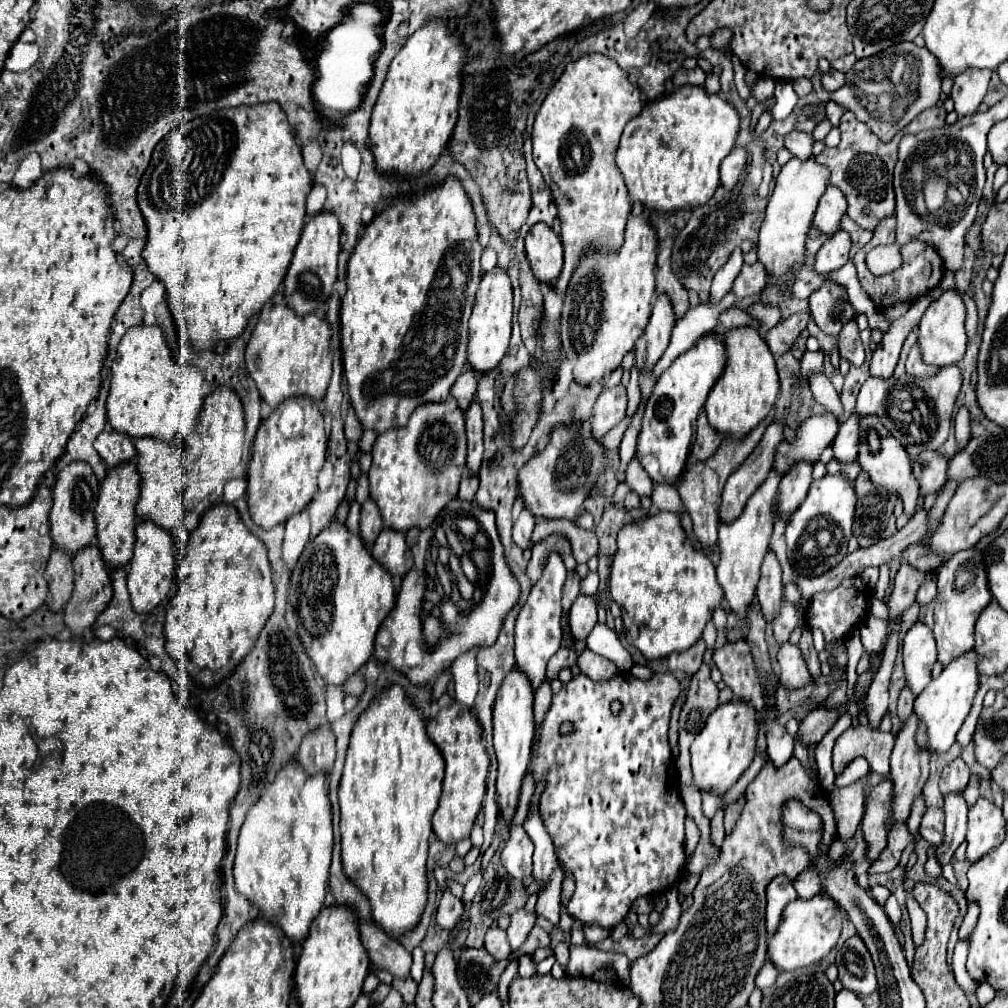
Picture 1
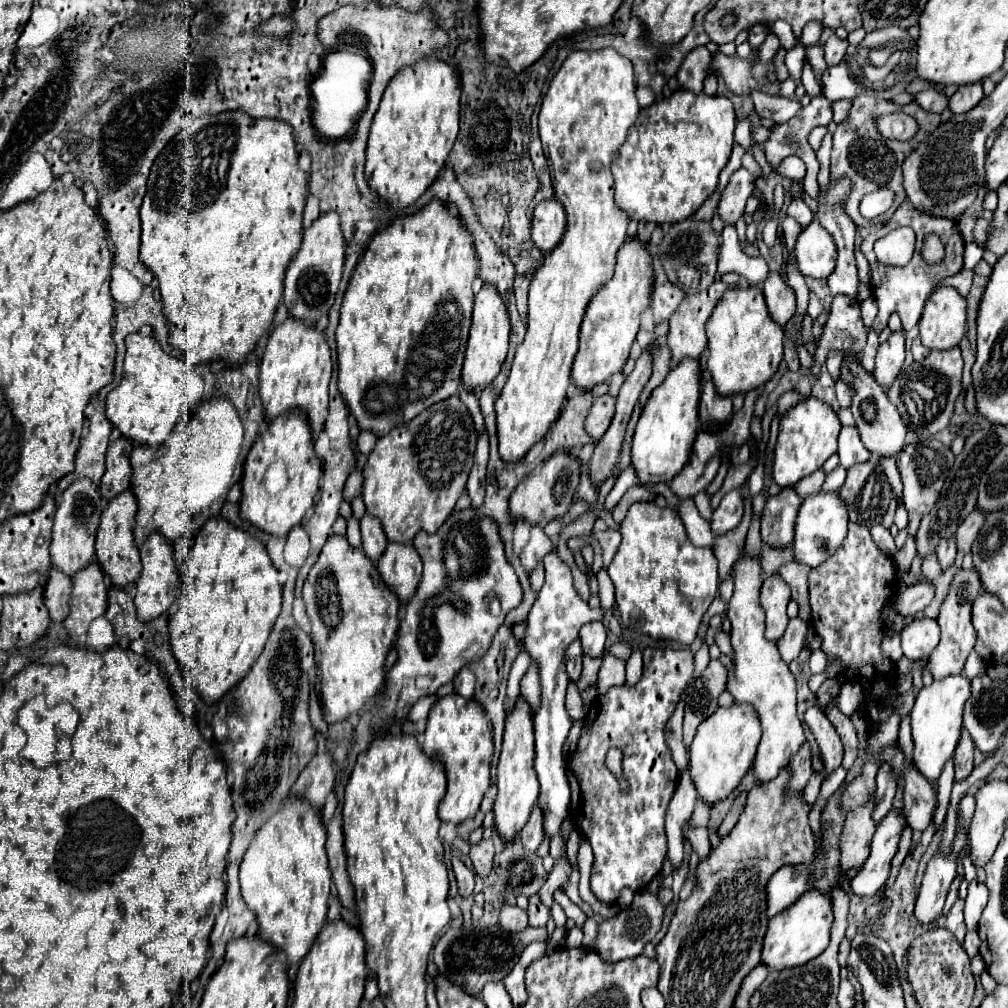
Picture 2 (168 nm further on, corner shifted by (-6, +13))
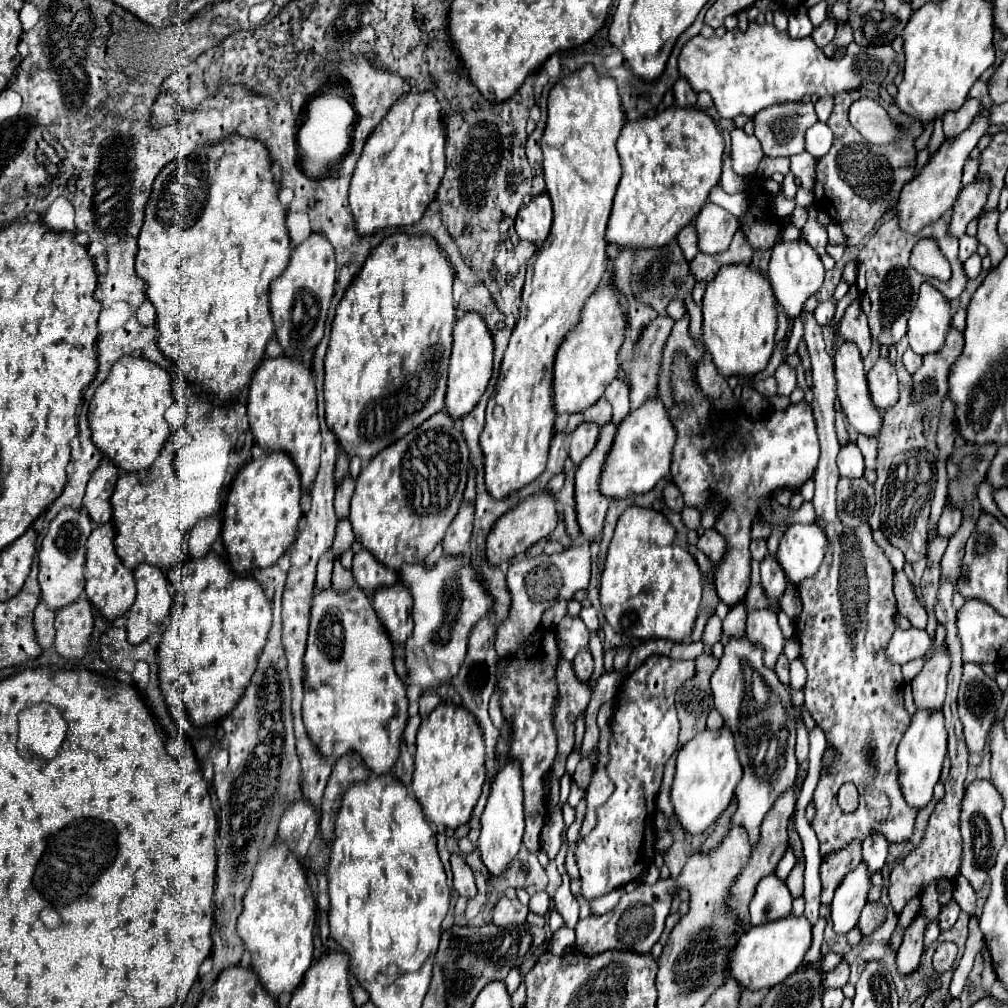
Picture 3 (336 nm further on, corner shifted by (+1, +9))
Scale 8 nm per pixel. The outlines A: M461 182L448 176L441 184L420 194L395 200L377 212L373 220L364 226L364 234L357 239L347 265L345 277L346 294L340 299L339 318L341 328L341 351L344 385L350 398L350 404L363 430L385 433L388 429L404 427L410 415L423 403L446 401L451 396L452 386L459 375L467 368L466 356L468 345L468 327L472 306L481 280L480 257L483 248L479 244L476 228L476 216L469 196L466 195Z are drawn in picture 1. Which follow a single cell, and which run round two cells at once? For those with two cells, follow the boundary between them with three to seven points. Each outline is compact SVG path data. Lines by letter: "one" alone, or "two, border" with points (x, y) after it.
A: one

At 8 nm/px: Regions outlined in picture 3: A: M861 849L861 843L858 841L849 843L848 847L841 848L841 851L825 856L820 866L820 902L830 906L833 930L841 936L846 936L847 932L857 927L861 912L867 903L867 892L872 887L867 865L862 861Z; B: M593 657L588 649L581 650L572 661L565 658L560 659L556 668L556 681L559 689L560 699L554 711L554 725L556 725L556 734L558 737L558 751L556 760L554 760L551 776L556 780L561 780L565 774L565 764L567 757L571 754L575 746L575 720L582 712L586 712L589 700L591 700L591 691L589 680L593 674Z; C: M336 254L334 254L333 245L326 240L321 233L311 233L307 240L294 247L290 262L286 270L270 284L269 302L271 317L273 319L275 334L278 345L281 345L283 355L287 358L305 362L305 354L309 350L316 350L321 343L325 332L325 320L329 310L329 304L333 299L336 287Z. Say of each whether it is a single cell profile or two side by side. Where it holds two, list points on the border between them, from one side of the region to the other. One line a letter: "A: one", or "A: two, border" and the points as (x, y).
A: two, border (861, 860), (840, 882), (833, 894), (830, 905)
B: two, border (572, 661), (573, 674), (583, 683), (588, 683)
C: one

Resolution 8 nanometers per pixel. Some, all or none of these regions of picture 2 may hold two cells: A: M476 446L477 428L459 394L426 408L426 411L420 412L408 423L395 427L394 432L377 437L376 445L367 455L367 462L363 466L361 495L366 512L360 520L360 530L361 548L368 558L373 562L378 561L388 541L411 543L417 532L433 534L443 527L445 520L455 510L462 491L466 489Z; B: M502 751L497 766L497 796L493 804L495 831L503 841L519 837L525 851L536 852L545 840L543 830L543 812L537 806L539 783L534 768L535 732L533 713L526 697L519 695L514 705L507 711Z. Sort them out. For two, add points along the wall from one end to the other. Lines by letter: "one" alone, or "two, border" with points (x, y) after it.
A: two, border (366, 512), (373, 514), (379, 520), (385, 537), (388, 540)
B: two, border (536, 805), (531, 809), (527, 821), (519, 830), (518, 835)

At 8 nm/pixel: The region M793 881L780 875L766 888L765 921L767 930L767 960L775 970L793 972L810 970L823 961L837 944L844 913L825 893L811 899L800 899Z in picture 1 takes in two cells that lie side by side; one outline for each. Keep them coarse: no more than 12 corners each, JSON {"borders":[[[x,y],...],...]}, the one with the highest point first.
{"borders":[[[786,875],[766,888],[768,937],[777,933],[786,905],[799,898]],[[825,893],[786,905],[767,938],[775,970],[810,970],[845,915]]]}

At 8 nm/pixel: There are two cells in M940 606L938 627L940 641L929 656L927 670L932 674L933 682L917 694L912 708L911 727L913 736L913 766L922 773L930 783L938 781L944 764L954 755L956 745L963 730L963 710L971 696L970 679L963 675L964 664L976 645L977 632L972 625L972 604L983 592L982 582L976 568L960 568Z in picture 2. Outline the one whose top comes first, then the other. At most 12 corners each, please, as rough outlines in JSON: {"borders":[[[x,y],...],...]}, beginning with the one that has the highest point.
{"borders":[[[975,567],[960,568],[939,608],[933,680],[961,675],[977,642]],[[970,679],[933,680],[909,714],[913,766],[938,781],[963,730]]]}

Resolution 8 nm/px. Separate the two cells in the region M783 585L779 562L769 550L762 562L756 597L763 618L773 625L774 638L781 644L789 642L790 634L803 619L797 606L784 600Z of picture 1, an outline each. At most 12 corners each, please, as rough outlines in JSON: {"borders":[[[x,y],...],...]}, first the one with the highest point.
{"borders":[[[769,550],[762,562],[756,597],[766,623],[780,614],[782,570]],[[783,599],[772,624],[776,641],[789,642],[802,619],[797,606]]]}

